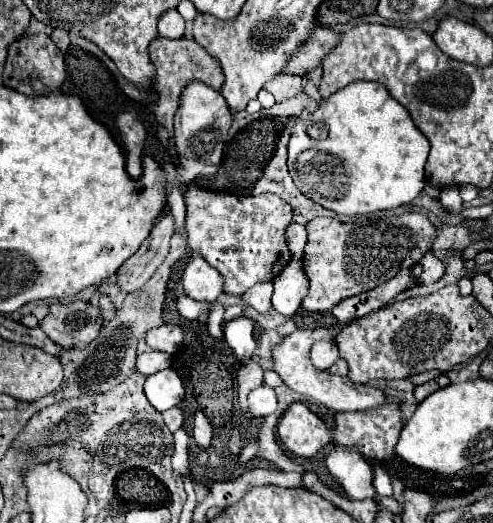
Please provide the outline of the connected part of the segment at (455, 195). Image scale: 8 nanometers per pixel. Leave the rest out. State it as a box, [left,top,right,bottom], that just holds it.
[440,187,463,212]

